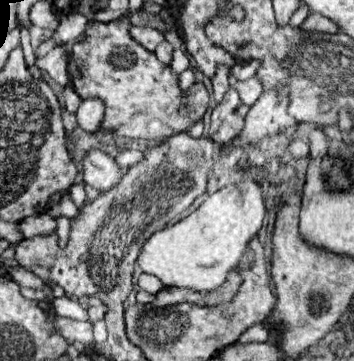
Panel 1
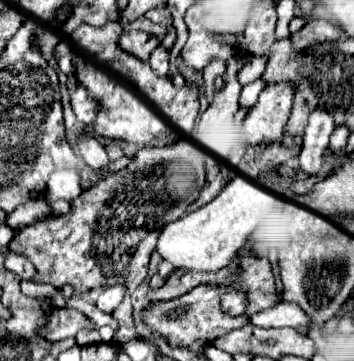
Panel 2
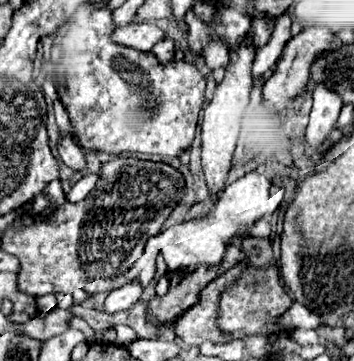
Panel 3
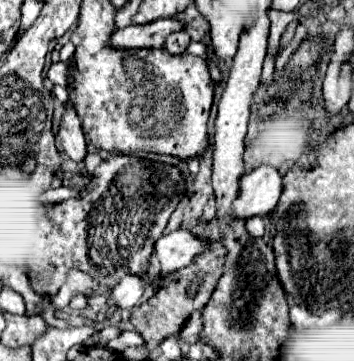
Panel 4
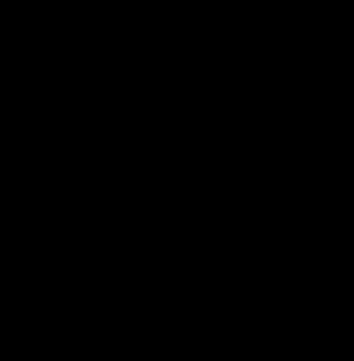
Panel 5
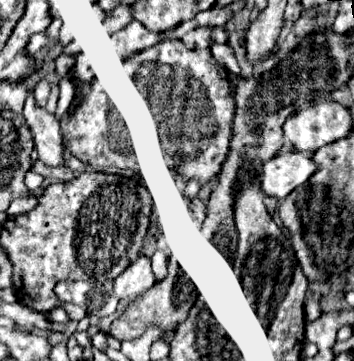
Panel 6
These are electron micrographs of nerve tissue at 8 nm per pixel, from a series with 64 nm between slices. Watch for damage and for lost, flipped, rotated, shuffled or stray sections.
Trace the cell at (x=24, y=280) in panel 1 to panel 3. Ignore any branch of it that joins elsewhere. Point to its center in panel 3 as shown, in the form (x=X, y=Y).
(x=1, y=262)

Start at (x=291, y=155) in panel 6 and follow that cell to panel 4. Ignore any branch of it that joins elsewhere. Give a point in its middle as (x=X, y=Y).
(x=260, y=190)

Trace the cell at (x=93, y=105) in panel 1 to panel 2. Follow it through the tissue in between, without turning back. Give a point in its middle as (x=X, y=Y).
(x=86, y=112)

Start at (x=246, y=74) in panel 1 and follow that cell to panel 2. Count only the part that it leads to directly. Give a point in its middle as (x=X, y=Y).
(x=257, y=66)

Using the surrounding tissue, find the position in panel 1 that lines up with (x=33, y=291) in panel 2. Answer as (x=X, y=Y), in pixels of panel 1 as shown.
(x=33, y=293)

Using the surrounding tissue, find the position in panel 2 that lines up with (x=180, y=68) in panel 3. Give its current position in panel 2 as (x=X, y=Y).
(x=179, y=75)

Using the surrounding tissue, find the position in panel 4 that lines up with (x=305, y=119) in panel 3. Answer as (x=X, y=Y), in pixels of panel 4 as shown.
(x=313, y=115)

